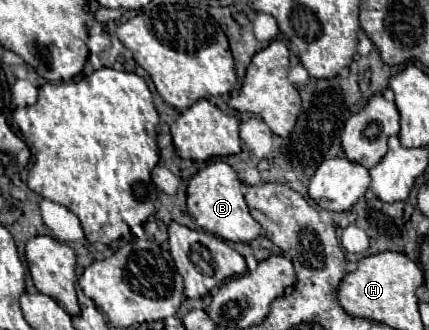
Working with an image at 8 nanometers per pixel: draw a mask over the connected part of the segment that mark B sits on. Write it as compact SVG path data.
M221 159L208 162L188 180L188 212L200 228L230 242L252 242L262 234L262 226L250 216L236 172Z

